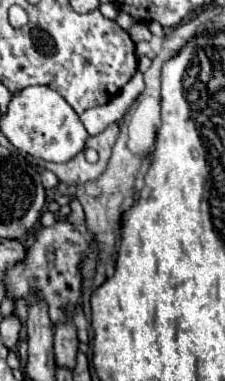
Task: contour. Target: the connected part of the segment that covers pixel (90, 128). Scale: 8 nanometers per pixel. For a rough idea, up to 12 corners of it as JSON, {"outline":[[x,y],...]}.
{"outline":[[137,71],[107,105],[87,109],[79,119],[89,135],[119,121],[143,91]]}

